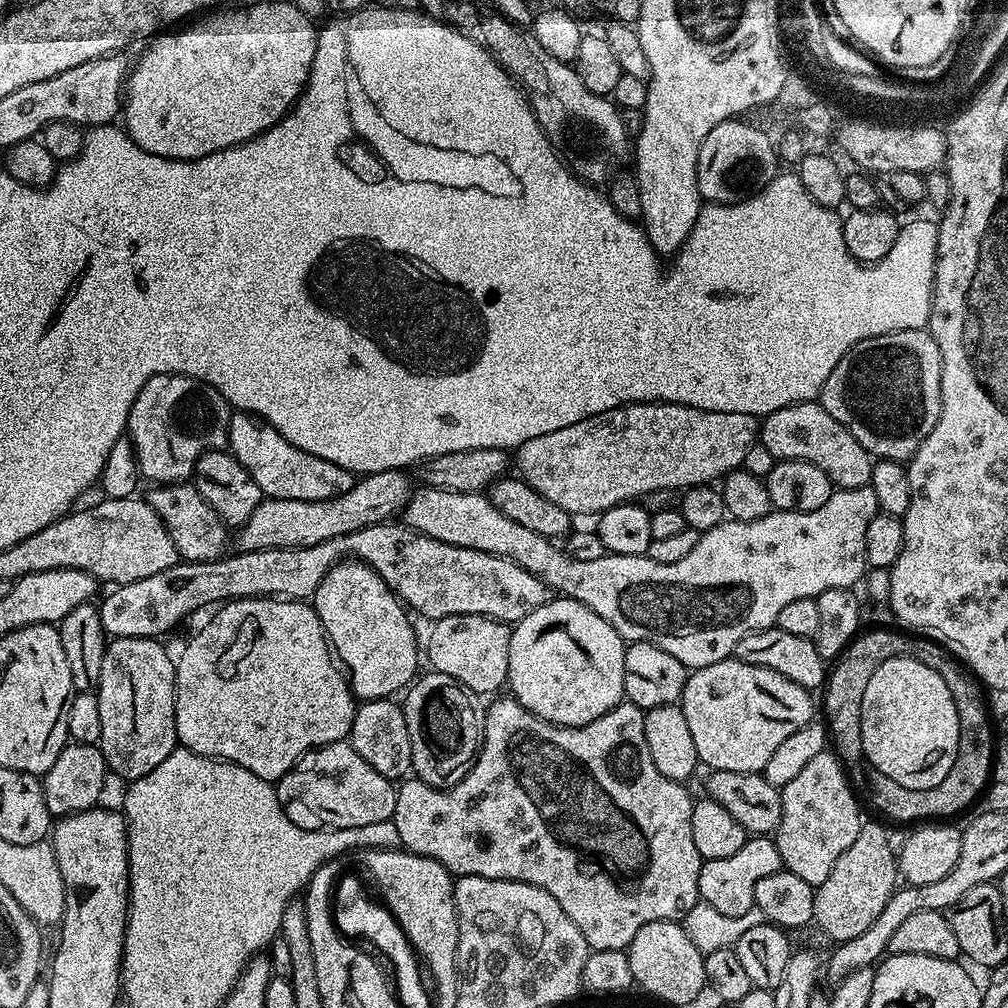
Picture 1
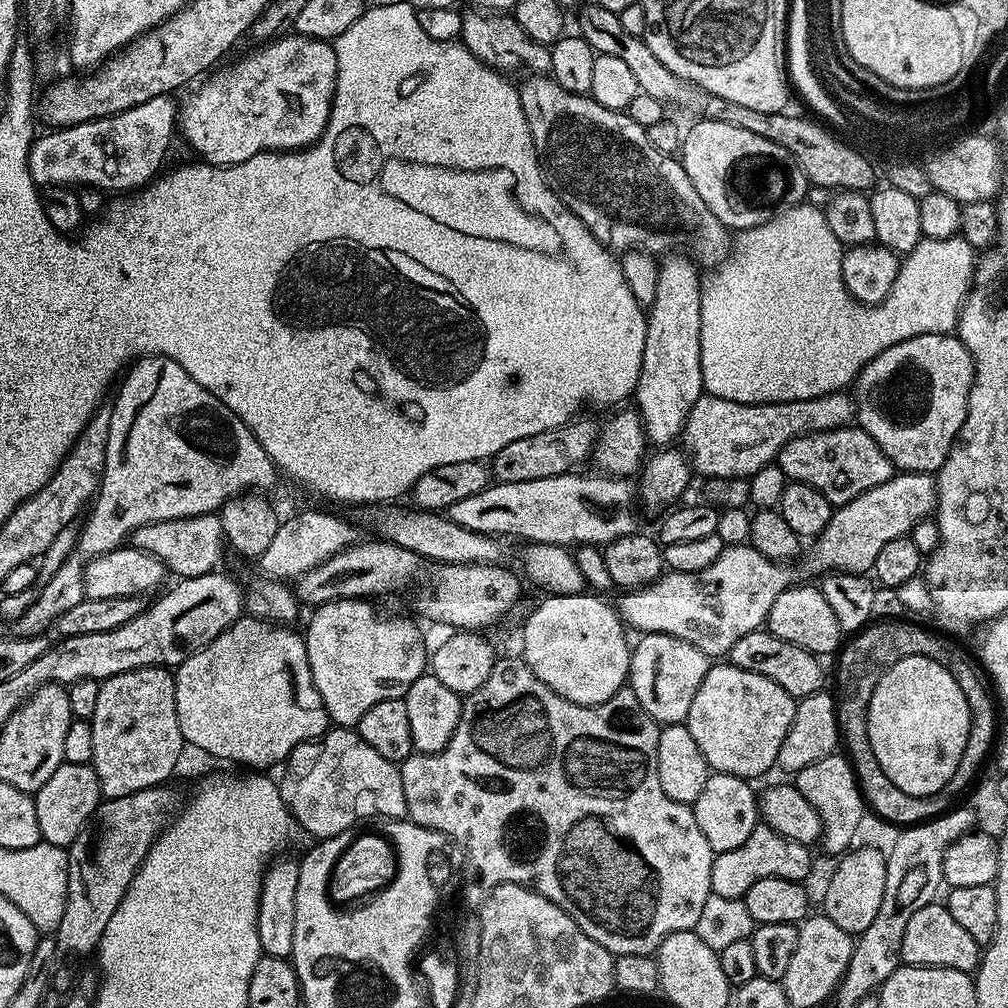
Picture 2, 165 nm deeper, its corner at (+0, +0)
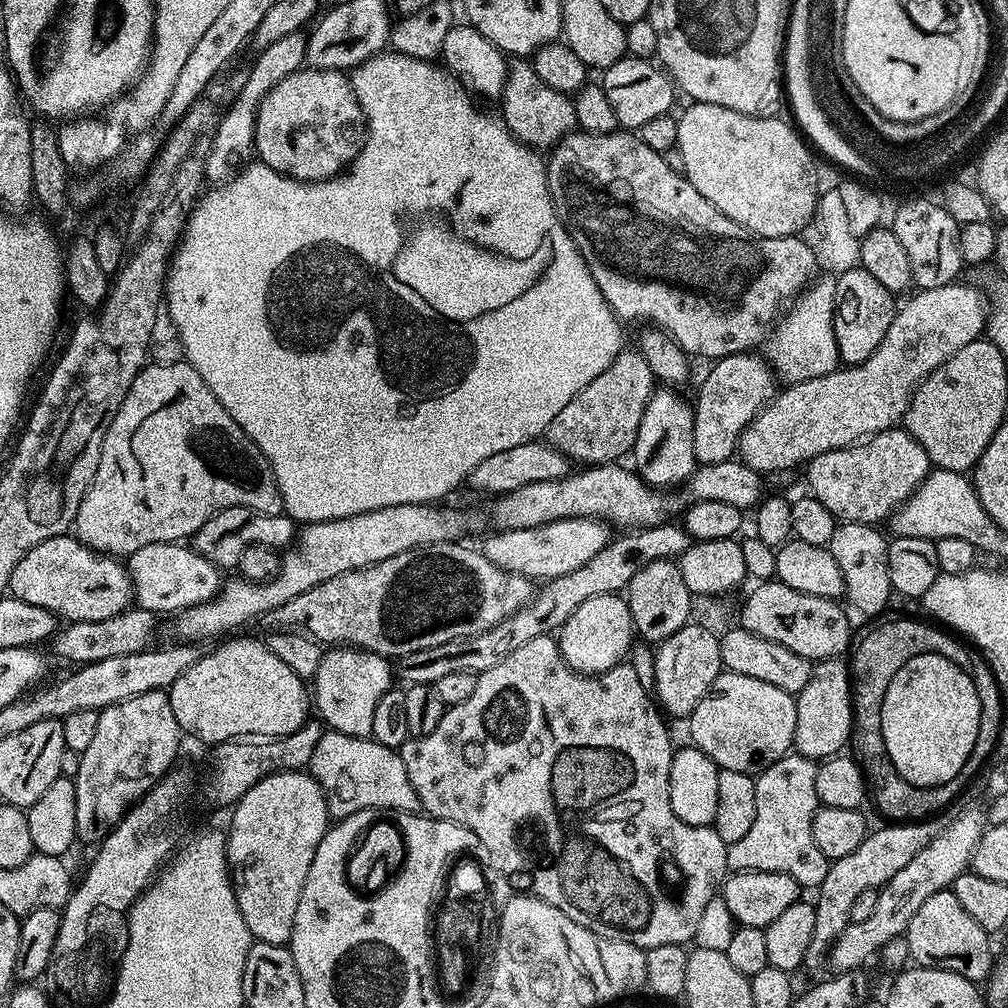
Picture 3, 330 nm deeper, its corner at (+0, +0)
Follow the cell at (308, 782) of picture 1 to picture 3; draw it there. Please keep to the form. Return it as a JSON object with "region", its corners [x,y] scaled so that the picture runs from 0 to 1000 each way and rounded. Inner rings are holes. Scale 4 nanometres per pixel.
{"region":[[[322,724],[319,732],[315,732],[315,740],[312,740],[308,768],[321,785],[326,811],[334,814],[343,813],[347,808],[355,808],[355,804],[368,802],[418,805],[417,793],[415,788],[411,788],[411,780],[407,780],[396,745],[379,740],[366,731]]]}

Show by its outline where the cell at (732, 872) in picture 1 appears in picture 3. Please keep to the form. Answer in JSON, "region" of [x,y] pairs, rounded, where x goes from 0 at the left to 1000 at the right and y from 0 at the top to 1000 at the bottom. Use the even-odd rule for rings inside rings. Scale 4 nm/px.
{"region":[[[783,748],[772,752],[749,771],[750,799],[744,823],[722,838],[722,860],[726,865],[784,867],[795,882],[813,881],[821,866],[822,853],[808,839],[806,816],[812,801],[810,792],[811,755]]]}

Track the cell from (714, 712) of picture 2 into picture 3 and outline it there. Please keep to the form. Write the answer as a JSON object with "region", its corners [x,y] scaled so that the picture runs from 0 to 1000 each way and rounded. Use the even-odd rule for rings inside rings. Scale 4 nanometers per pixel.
{"region":[[[718,665],[712,673],[708,673],[704,685],[687,705],[686,737],[695,742],[713,763],[750,768],[787,745],[789,715],[790,690],[787,688],[772,685],[772,681],[764,681],[764,677],[755,677],[752,673],[740,673],[740,669],[728,669]]]}

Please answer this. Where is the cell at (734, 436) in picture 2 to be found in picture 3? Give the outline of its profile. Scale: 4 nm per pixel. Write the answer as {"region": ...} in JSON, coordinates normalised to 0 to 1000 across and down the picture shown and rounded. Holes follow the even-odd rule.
{"region":[[[949,280],[939,282],[938,284],[931,284],[930,286],[914,286],[908,291],[910,294],[902,293],[898,302],[894,301],[889,308],[889,314],[883,319],[883,327],[879,327],[879,335],[875,335],[875,339],[871,343],[871,347],[867,347],[867,351],[863,351],[863,355],[859,355],[859,359],[854,361],[842,361],[834,364],[832,367],[826,367],[823,371],[815,371],[812,375],[804,375],[803,377],[794,377],[790,381],[782,381],[778,386],[771,388],[766,394],[764,400],[758,402],[758,406],[740,423],[740,427],[734,433],[732,441],[733,455],[737,456],[740,462],[747,464],[749,468],[761,470],[768,466],[787,466],[793,465],[792,462],[801,461],[803,456],[807,456],[812,450],[822,448],[823,446],[831,446],[832,444],[842,444],[844,440],[850,439],[862,433],[878,429],[880,425],[888,425],[894,420],[901,406],[901,401],[905,397],[905,393],[909,389],[909,384],[913,382],[918,375],[929,366],[932,361],[938,359],[938,355],[942,355],[950,347],[954,347],[954,343],[958,343],[962,339],[973,336],[974,330],[980,324],[980,311],[982,309],[982,298],[979,293],[976,294],[968,286],[963,286],[960,282]]]}

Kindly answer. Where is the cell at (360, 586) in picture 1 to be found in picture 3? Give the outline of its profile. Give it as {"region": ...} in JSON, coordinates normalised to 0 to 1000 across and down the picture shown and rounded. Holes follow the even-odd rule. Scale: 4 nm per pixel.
{"region":[[[329,641],[324,644],[319,653],[319,657],[315,661],[312,672],[312,702],[315,707],[316,713],[330,726],[338,726],[339,728],[347,728],[348,730],[363,730],[368,731],[369,721],[371,720],[371,700],[375,700],[375,696],[379,696],[379,692],[391,682],[391,663],[387,658],[386,652],[376,651],[370,647],[362,647],[360,643],[347,643],[344,641]]]}

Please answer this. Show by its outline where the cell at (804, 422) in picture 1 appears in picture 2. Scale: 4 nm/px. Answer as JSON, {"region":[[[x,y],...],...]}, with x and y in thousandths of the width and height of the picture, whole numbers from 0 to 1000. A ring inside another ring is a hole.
{"region":[[[851,423],[839,425],[824,425],[814,429],[801,429],[799,433],[789,433],[780,442],[776,442],[772,453],[774,464],[782,471],[783,477],[808,482],[812,490],[819,490],[819,494],[826,502],[832,502],[851,494],[851,490],[859,490],[859,486],[867,486],[867,482],[875,482],[875,478],[882,476],[887,470],[883,454],[875,450],[871,438],[863,435]]]}

